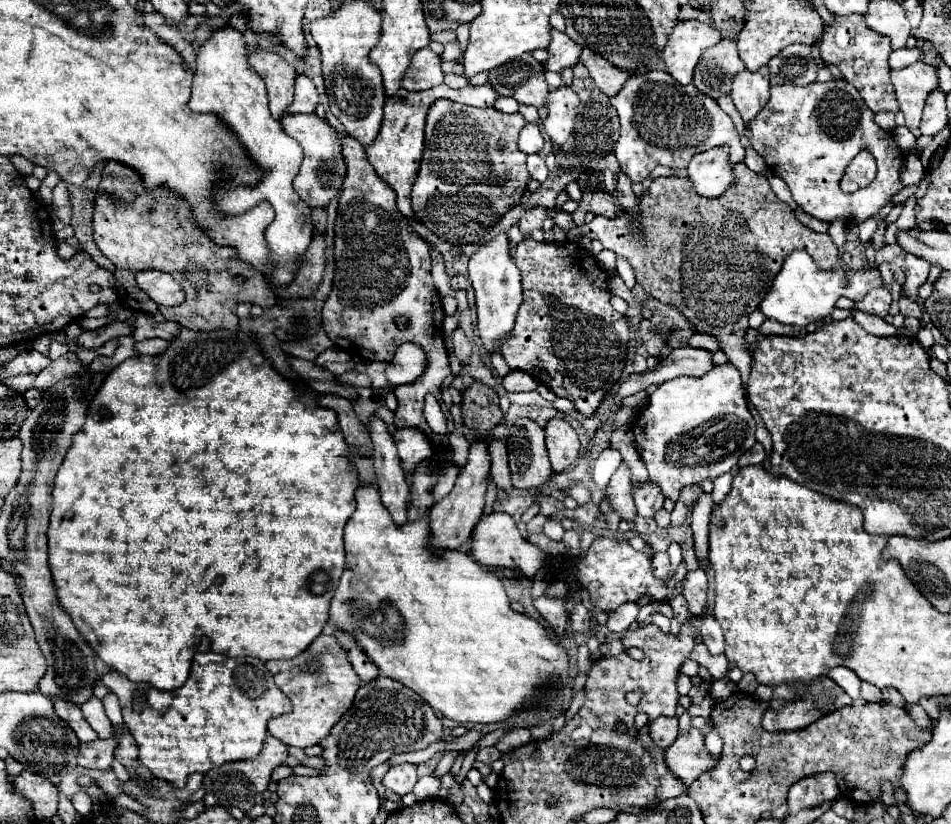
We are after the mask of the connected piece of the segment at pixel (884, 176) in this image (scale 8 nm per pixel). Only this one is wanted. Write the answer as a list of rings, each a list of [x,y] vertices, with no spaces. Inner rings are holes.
[[[844,79],[810,83],[804,87],[770,87],[770,101],[750,121],[750,143],[772,173],[786,181],[794,201],[806,213],[826,223],[844,219],[848,225],[860,225],[870,215],[878,213],[894,193],[904,189],[900,181],[902,151],[892,133],[876,125],[874,113],[864,105],[858,89]],[[862,147],[870,149],[876,157],[876,179],[856,193],[844,193],[840,189],[840,179],[850,159],[854,159]]]

